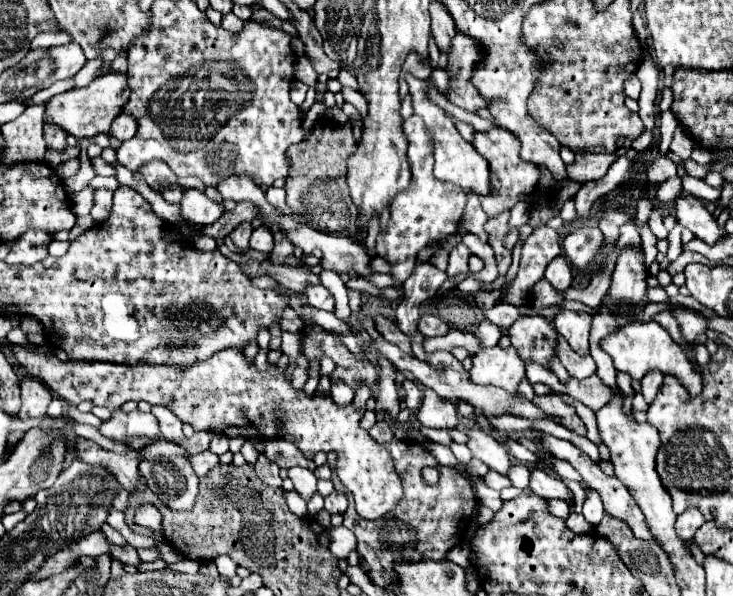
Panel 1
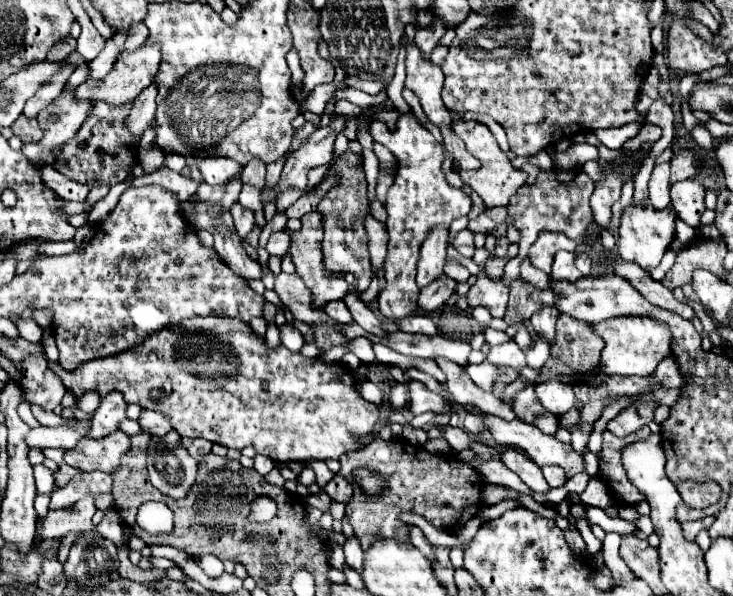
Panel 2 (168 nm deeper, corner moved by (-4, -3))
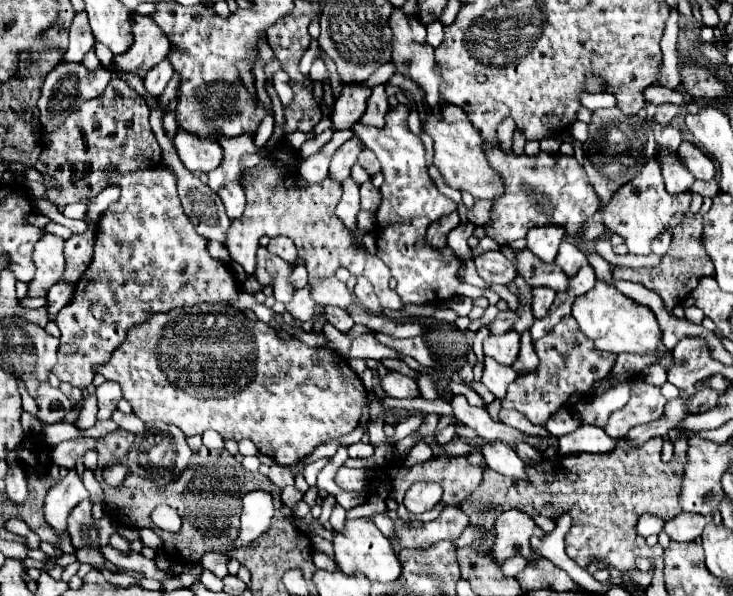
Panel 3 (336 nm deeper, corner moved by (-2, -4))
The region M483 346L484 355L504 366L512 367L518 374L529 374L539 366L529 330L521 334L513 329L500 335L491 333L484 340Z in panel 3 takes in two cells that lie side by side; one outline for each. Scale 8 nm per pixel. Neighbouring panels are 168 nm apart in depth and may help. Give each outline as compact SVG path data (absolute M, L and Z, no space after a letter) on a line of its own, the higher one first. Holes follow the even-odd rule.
M513 329L505 332L505 334L490 334L484 340L484 355L494 358L496 362L504 366L512 367L516 362L521 346L521 334Z
M529 330L521 333L521 346L516 362L512 364L513 370L518 374L529 374L531 371L536 371L539 366L539 359L536 358L531 334Z

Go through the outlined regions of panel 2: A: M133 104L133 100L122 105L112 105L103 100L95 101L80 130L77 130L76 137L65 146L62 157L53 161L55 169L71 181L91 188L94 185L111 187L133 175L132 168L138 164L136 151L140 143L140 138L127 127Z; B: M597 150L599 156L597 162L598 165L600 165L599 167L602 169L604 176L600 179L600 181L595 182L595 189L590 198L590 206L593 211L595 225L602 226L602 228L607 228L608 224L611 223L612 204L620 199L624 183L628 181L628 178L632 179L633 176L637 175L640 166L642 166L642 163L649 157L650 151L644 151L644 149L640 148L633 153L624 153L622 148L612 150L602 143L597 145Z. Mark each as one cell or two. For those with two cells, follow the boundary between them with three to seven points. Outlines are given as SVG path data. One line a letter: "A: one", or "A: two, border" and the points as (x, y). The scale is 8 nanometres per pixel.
A: one
B: one

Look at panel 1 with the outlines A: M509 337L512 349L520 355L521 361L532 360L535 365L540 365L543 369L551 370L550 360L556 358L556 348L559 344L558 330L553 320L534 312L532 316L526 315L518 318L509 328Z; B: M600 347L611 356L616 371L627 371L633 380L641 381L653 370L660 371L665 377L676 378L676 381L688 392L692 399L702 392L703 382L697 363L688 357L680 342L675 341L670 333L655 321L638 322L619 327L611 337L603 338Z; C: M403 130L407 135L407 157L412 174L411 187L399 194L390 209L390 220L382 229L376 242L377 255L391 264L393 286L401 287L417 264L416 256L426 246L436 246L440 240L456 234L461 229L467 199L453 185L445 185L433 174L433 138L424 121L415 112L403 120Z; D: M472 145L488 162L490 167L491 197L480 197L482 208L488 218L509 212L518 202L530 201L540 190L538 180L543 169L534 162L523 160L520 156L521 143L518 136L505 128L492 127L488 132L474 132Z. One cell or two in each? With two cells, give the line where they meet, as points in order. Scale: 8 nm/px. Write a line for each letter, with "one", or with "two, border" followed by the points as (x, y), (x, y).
A: one
B: one
C: one
D: one

